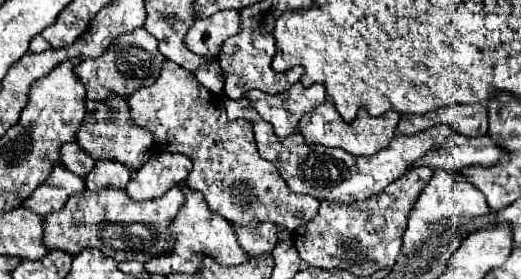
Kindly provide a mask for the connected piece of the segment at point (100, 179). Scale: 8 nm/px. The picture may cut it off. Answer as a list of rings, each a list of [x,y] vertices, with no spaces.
[[[96,159],[94,169],[84,177],[84,185],[90,191],[98,191],[104,189],[106,185],[114,185],[114,187],[124,187],[130,179],[130,169],[114,159]]]

